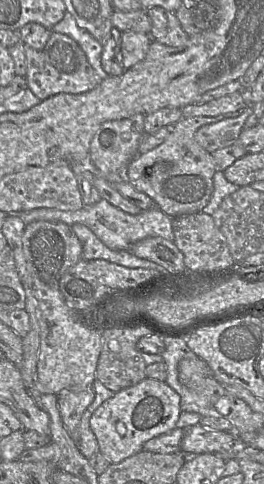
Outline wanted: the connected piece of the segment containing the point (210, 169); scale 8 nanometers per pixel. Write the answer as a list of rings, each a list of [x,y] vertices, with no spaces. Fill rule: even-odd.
[[[243,110],[216,117],[182,118],[164,143],[145,154],[138,154],[124,170],[124,178],[139,192],[149,196],[169,217],[202,212],[213,194],[213,176],[216,172],[212,154],[195,140],[195,133],[204,125],[236,118]]]

